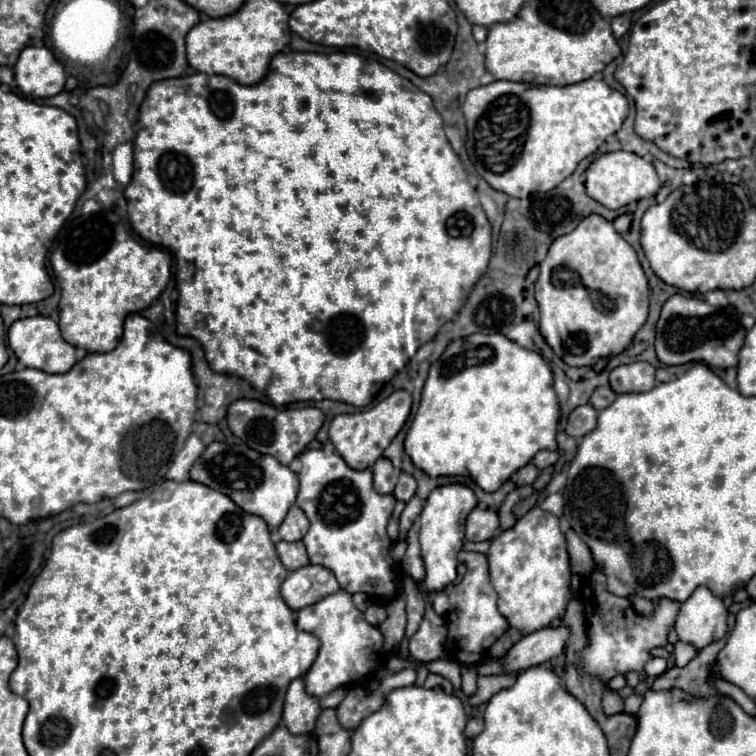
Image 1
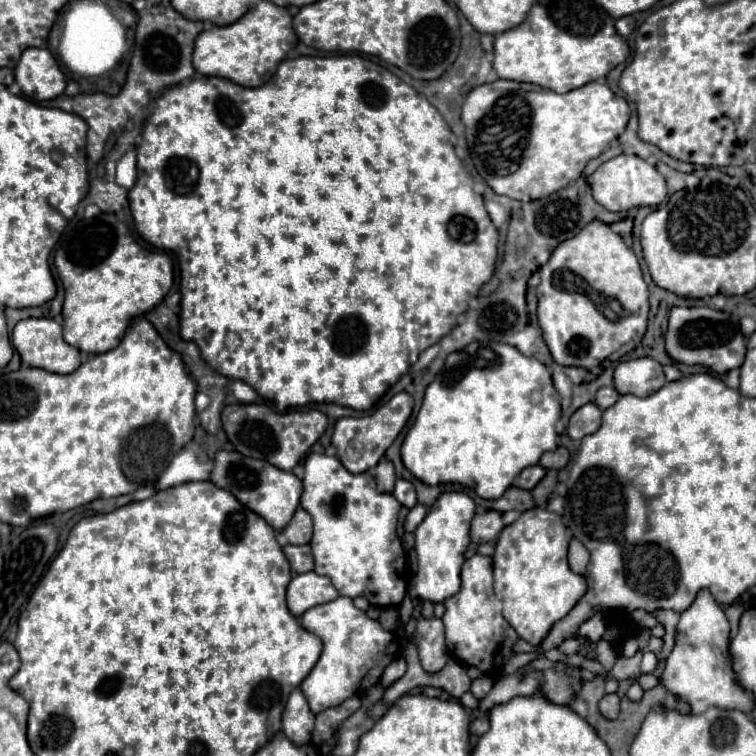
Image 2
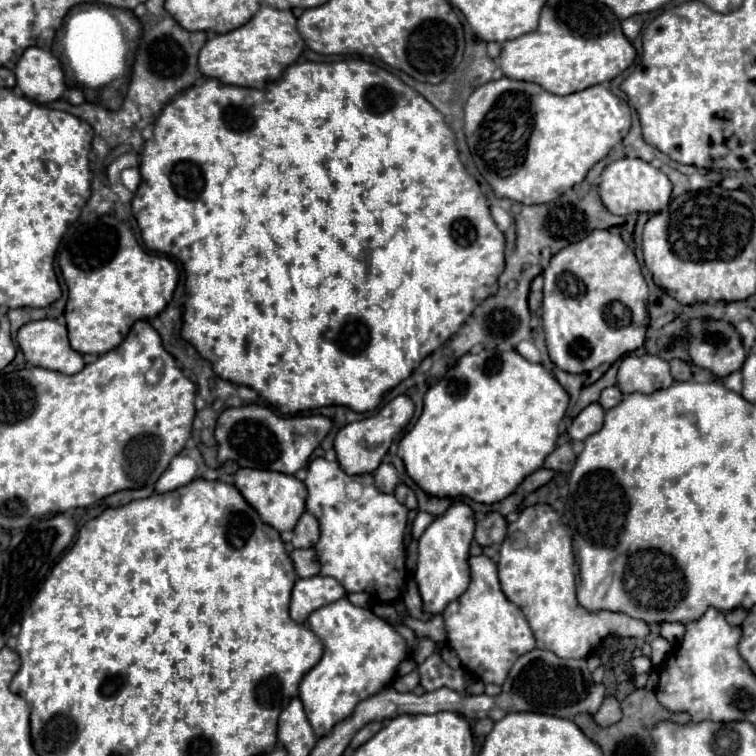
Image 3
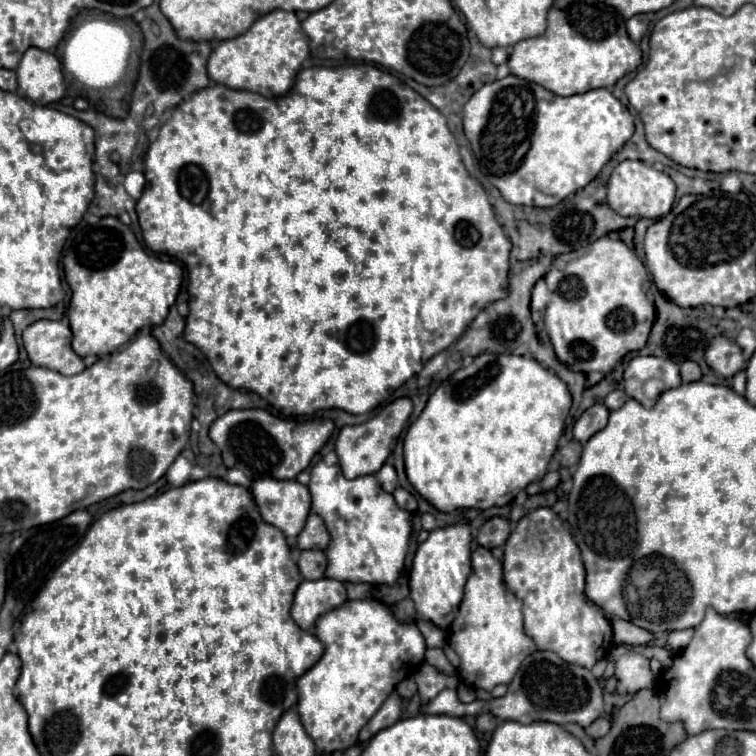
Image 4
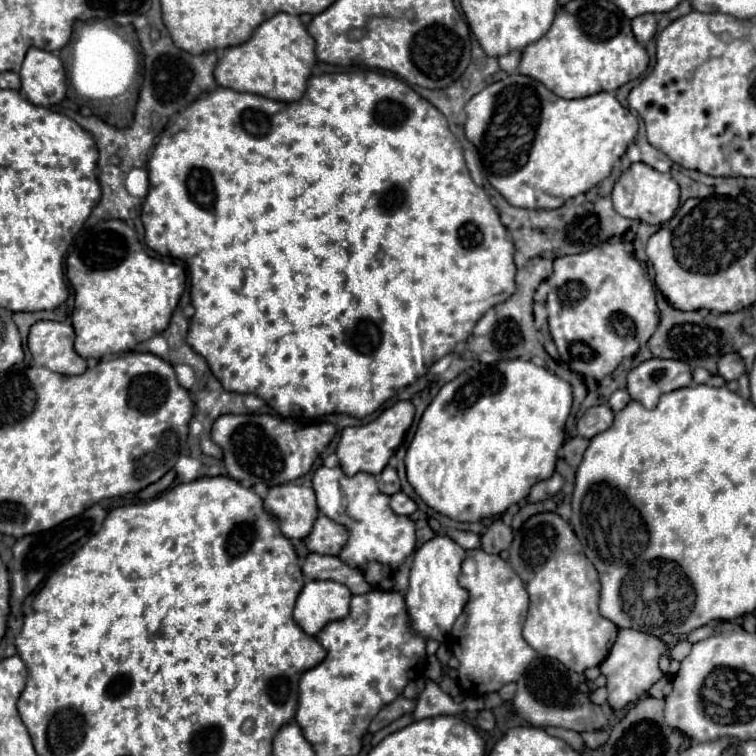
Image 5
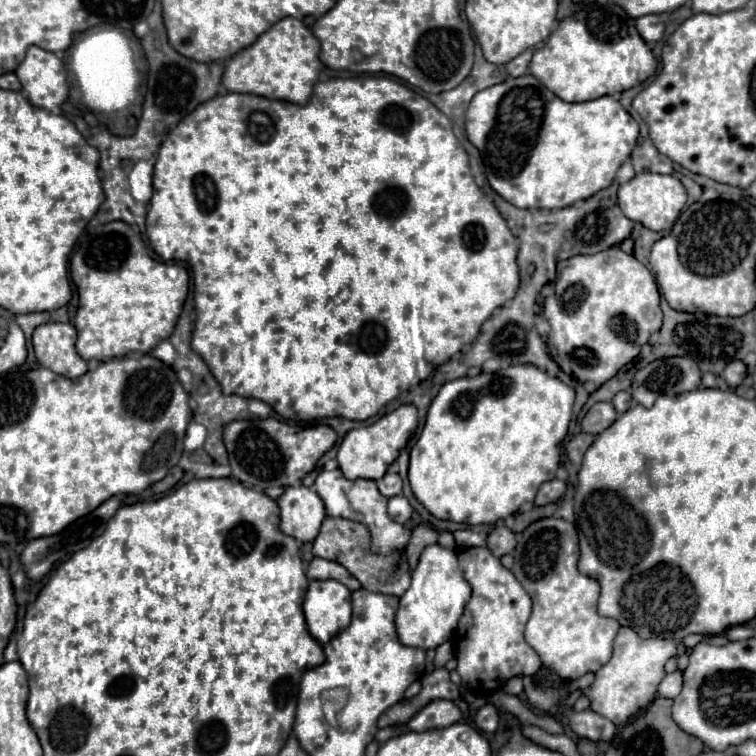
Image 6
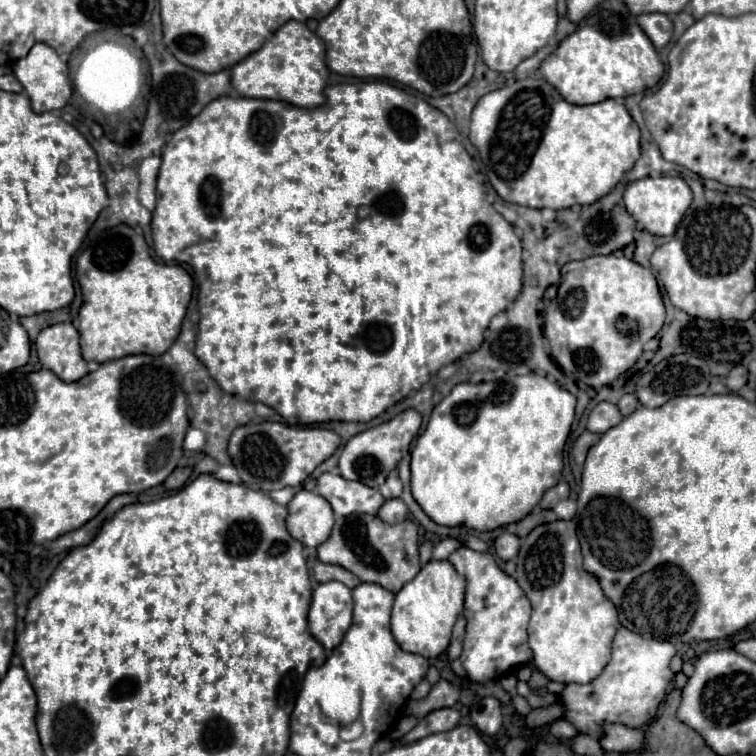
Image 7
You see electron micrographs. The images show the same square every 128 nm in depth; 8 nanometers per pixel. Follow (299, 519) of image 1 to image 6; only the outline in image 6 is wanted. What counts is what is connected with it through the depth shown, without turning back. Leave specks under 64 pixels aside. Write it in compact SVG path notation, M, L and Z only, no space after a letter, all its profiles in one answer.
M326 518L322 528L320 528L318 538L314 540L312 552L318 558L342 564L354 578L358 578L362 588L366 588L370 592L402 596L410 586L410 576L412 574L410 574L406 552L404 550L402 552L396 550L392 554L376 554L376 552L372 552L370 530L360 522L346 520L346 518Z

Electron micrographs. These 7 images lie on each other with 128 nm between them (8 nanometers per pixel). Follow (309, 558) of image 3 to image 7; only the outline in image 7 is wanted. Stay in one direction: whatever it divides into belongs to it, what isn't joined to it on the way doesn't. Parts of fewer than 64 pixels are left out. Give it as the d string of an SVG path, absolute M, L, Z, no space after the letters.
M318 562L314 566L314 578L318 582L338 580L338 582L346 584L348 588L356 588L360 584L360 580L356 576L352 576L352 572L348 572L346 568L340 568L340 566L334 566L334 564L322 564L322 562Z

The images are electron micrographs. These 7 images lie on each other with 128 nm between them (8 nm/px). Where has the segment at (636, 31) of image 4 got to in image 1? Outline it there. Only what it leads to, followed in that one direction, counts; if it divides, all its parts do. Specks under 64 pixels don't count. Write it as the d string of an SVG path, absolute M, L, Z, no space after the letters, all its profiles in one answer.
M624 14L624 16L616 16L616 18L612 18L612 32L614 32L616 38L624 36L628 30L630 30L630 18L628 18L626 14Z

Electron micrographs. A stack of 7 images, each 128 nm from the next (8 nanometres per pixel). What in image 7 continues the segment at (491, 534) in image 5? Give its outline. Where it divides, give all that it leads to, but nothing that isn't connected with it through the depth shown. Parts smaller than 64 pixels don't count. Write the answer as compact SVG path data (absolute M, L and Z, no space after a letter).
M502 532L496 540L494 540L494 550L498 554L500 560L508 562L508 560L514 560L518 556L518 550L520 550L520 538L516 534L510 534L510 532Z

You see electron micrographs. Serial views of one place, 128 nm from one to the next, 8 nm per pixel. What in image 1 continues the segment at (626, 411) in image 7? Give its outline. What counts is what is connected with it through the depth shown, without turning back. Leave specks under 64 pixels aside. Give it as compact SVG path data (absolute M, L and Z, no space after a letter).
M600 386L594 390L592 398L590 398L590 404L596 408L596 410L604 410L608 404L612 404L616 400L616 394L610 386Z

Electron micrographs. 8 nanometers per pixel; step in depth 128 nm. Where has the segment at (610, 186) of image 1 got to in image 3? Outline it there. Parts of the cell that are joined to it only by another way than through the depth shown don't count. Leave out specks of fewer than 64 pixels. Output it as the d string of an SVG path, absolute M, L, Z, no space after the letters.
M622 158L612 164L608 164L602 172L602 182L600 182L600 198L604 206L618 216L624 214L634 214L634 212L660 212L670 204L670 194L672 194L672 184L668 176L664 176L662 170L650 166L648 162L640 158Z

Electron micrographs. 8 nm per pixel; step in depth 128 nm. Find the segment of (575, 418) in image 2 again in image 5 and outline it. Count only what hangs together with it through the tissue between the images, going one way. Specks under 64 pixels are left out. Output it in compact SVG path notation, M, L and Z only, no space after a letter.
M600 404L600 406L592 406L584 412L584 416L578 420L578 434L584 438L594 438L596 434L608 430L612 426L614 420L614 412L608 404Z

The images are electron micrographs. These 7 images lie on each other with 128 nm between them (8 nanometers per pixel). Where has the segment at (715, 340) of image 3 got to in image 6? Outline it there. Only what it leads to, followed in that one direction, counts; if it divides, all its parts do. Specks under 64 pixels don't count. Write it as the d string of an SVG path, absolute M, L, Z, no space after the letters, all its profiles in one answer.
M732 360L728 368L722 372L722 378L728 382L730 388L738 388L746 376L746 366L740 360Z

